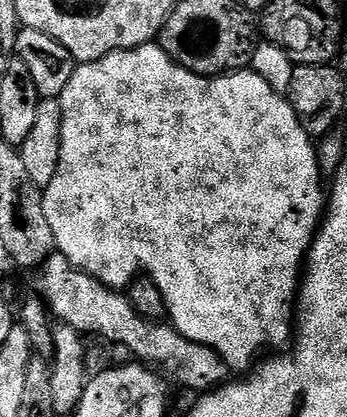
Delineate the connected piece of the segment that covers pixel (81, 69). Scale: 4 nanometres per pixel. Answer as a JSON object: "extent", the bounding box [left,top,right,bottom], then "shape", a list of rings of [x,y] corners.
{"extent":[43,42,327,373],"shape":[[[150,42],[126,52],[112,52],[90,64],[78,63],[71,74],[71,82],[67,82],[67,90],[63,90],[59,99],[61,102],[61,121],[63,122],[63,138],[59,150],[59,170],[55,170],[55,178],[51,178],[51,186],[47,186],[43,190],[43,214],[51,225],[51,234],[56,251],[65,255],[68,262],[71,262],[79,271],[86,272],[91,278],[98,279],[99,282],[109,288],[125,290],[138,276],[142,274],[149,276],[155,282],[155,286],[159,286],[159,290],[163,290],[163,302],[168,319],[173,327],[179,330],[179,334],[183,334],[183,338],[191,338],[191,342],[199,342],[203,346],[209,346],[211,350],[215,350],[221,355],[221,361],[234,373],[248,373],[258,363],[259,357],[262,355],[260,352],[264,348],[269,348],[272,344],[281,344],[285,339],[288,341],[295,328],[295,305],[301,287],[305,261],[309,254],[309,248],[317,236],[317,229],[321,226],[327,207],[327,192],[326,189],[321,189],[323,173],[317,161],[318,145],[315,143],[314,137],[309,136],[307,130],[303,130],[303,126],[288,99],[282,93],[271,90],[269,83],[263,78],[259,78],[259,74],[255,74],[251,70],[238,70],[223,76],[200,76],[194,72],[188,72],[185,68],[178,66],[157,42]]]}

